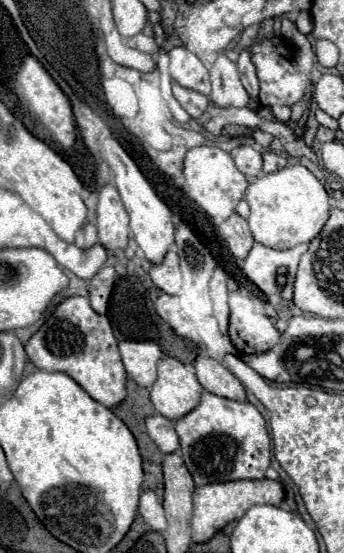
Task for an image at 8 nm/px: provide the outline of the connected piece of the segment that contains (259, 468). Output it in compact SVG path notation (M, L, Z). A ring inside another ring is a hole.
M202 393L200 403L176 421L180 437L180 455L194 477L196 485L236 481L236 479L264 479L270 467L270 437L260 411L250 403Z

